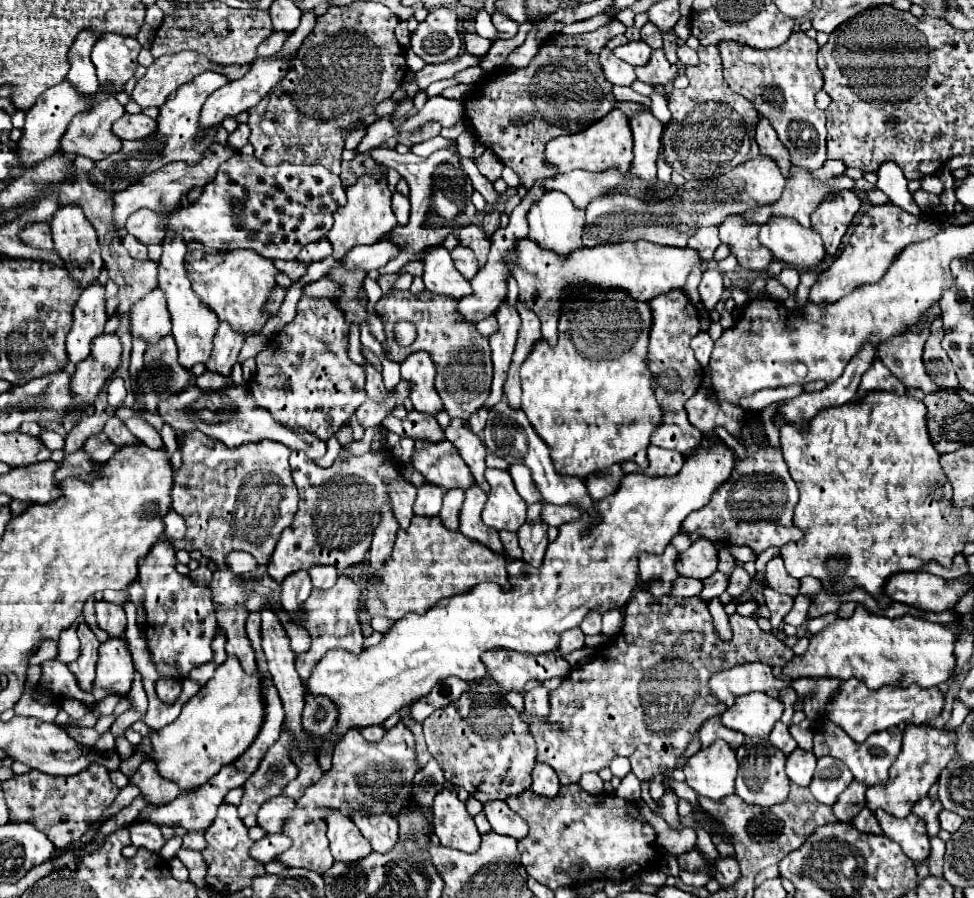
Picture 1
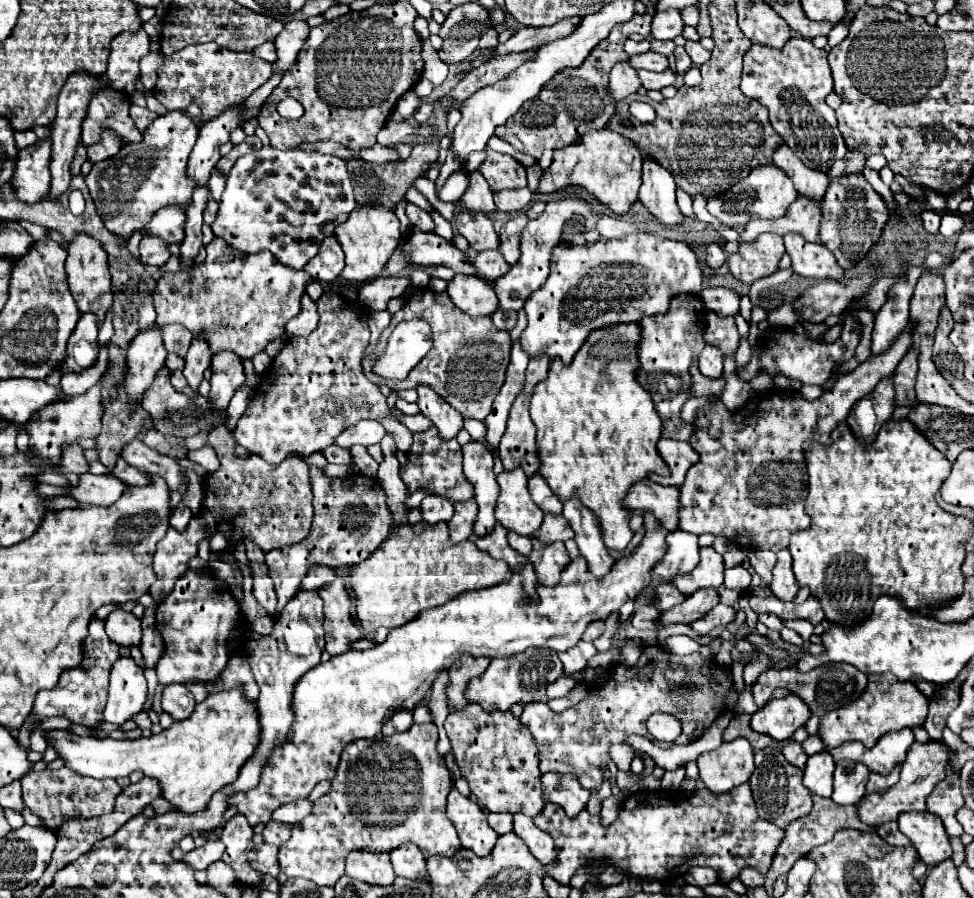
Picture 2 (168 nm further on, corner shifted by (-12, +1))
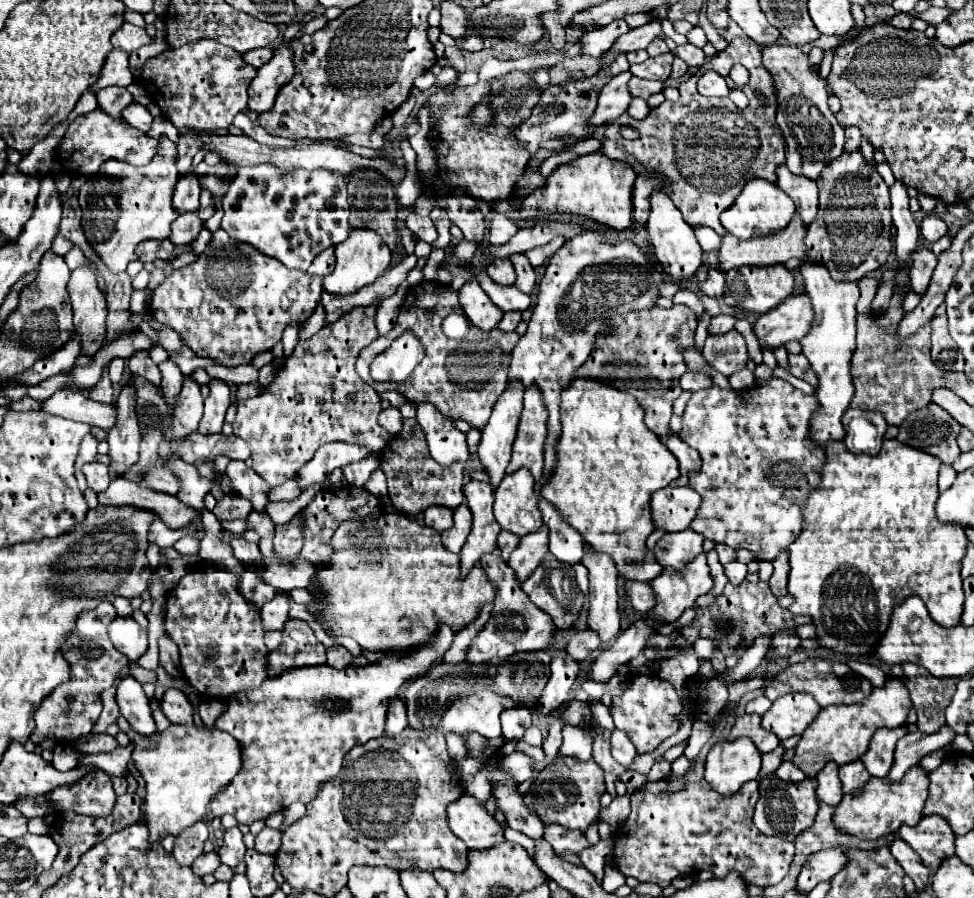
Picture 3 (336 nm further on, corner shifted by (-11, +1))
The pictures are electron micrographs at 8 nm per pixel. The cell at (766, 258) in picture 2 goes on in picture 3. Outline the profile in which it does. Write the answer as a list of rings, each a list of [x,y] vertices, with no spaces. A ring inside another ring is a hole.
[[[784,265],[774,267],[740,267],[726,273],[724,285],[724,303],[736,313],[768,313],[772,307],[778,307],[786,297],[792,295],[794,275]]]

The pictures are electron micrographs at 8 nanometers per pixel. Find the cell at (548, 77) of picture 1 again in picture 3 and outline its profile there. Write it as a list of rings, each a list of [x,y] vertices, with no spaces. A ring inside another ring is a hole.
[[[620,55],[616,59],[616,63],[612,63],[612,67],[604,67],[598,75],[588,77],[588,79],[578,79],[578,81],[568,81],[566,85],[552,85],[550,89],[546,89],[542,93],[540,105],[534,107],[532,117],[528,121],[524,121],[514,133],[518,137],[518,141],[522,143],[524,149],[528,149],[530,153],[536,153],[540,143],[552,139],[552,137],[562,137],[562,135],[572,135],[572,137],[582,137],[584,131],[588,129],[588,119],[592,117],[594,109],[596,109],[596,99],[600,89],[604,87],[604,83],[608,83],[608,79],[612,79],[614,75],[618,75],[620,71],[628,71],[630,63],[626,61],[626,55]]]

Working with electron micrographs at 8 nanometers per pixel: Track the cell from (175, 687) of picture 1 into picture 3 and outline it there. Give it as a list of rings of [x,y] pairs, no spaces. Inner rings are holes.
[[[168,689],[160,703],[164,715],[176,725],[192,725],[192,705],[180,689]]]

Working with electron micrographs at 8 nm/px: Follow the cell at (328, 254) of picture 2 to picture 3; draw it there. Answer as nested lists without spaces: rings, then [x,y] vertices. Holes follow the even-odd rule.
[[[328,247],[326,251],[322,251],[322,253],[314,259],[314,263],[312,263],[312,267],[308,269],[308,273],[310,273],[310,275],[318,275],[318,277],[326,277],[326,275],[332,273],[334,263],[336,263],[334,247]]]

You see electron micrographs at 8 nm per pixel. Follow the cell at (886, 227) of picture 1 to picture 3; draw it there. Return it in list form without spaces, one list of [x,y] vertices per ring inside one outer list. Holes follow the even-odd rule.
[[[806,293],[788,297],[780,307],[760,315],[752,323],[752,333],[756,335],[760,347],[778,349],[788,341],[800,341],[812,323],[812,303]]]

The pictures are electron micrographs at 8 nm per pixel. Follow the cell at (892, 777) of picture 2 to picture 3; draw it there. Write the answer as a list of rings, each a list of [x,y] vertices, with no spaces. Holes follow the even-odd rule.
[[[944,725],[938,733],[932,733],[932,735],[926,735],[926,733],[920,733],[920,731],[906,733],[896,745],[896,755],[894,755],[890,779],[892,781],[902,779],[904,773],[910,767],[914,767],[924,755],[950,745],[954,741],[954,737],[956,737],[956,733],[948,725]]]

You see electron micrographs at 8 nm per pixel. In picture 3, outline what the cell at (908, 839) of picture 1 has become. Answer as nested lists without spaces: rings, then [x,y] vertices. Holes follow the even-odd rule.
[[[938,815],[922,817],[916,827],[902,825],[898,835],[920,855],[922,863],[934,871],[938,871],[940,861],[954,855],[954,835],[948,823]]]

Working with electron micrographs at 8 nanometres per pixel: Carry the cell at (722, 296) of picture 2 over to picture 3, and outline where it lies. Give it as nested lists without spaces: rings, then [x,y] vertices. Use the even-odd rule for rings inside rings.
[[[732,315],[712,317],[710,325],[708,325],[708,335],[724,335],[724,333],[728,333],[734,327],[734,321],[736,321],[736,317],[732,317]]]

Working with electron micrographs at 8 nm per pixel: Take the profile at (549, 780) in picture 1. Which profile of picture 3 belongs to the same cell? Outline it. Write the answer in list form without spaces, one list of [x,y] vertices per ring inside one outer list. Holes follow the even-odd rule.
[[[558,757],[556,765],[566,765],[568,769],[578,771],[578,785],[574,785],[574,789],[570,789],[570,785],[568,785],[568,791],[550,793],[550,795],[556,795],[552,801],[550,801],[550,797],[544,797],[540,803],[534,803],[538,807],[536,809],[538,817],[544,823],[560,823],[562,827],[568,827],[568,829],[586,831],[592,823],[596,823],[600,819],[600,797],[606,791],[604,771],[594,763],[594,759],[582,763],[582,761],[572,759],[572,757]]]

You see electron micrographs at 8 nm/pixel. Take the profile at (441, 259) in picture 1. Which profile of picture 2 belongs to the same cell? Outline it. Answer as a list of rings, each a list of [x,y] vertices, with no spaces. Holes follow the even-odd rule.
[[[457,273],[449,285],[447,295],[451,301],[469,315],[491,315],[497,309],[497,295],[489,283],[475,275]]]

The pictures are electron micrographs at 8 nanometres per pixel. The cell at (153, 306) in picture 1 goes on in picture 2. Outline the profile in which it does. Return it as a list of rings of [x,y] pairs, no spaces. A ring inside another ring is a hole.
[[[151,323],[145,331],[139,331],[127,349],[127,379],[125,391],[131,401],[141,401],[143,393],[153,383],[157,371],[165,365],[167,349],[161,337],[161,325]]]

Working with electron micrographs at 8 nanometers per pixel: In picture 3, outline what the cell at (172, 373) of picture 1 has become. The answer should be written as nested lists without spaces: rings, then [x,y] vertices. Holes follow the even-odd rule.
[[[164,361],[158,367],[162,371],[162,391],[164,391],[164,397],[166,399],[174,399],[180,393],[184,375],[180,373],[180,369],[178,369],[178,365],[174,361]]]

